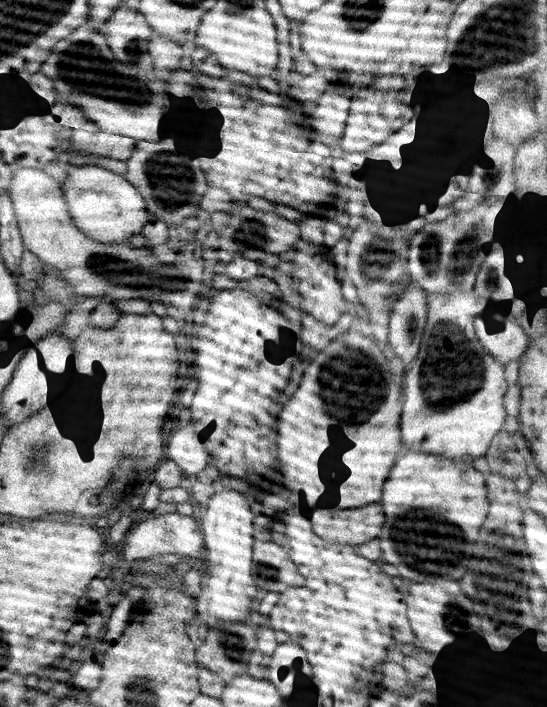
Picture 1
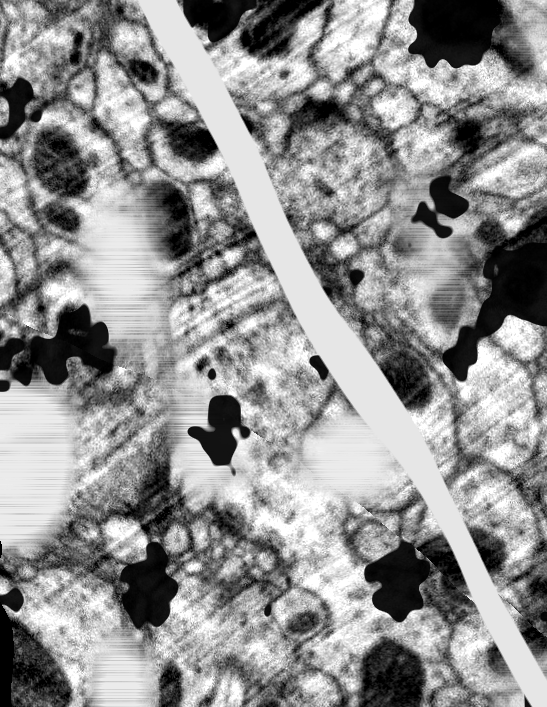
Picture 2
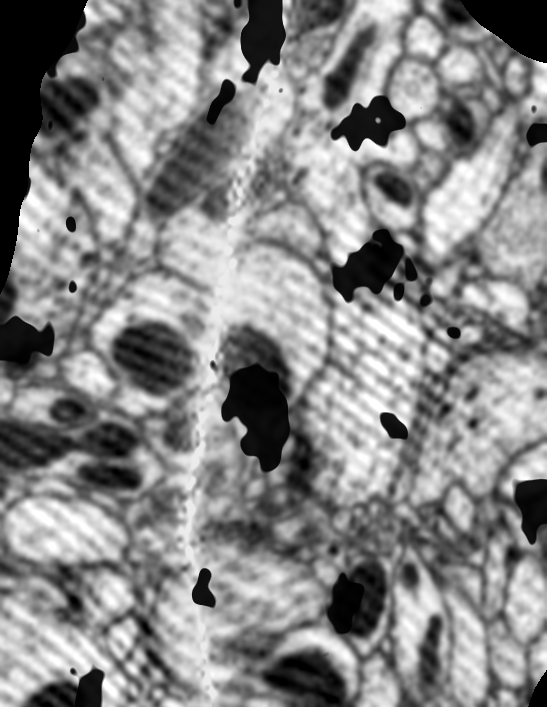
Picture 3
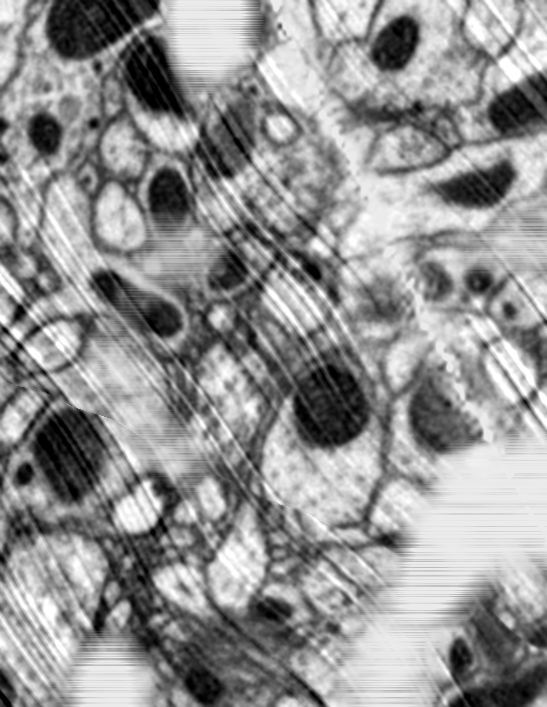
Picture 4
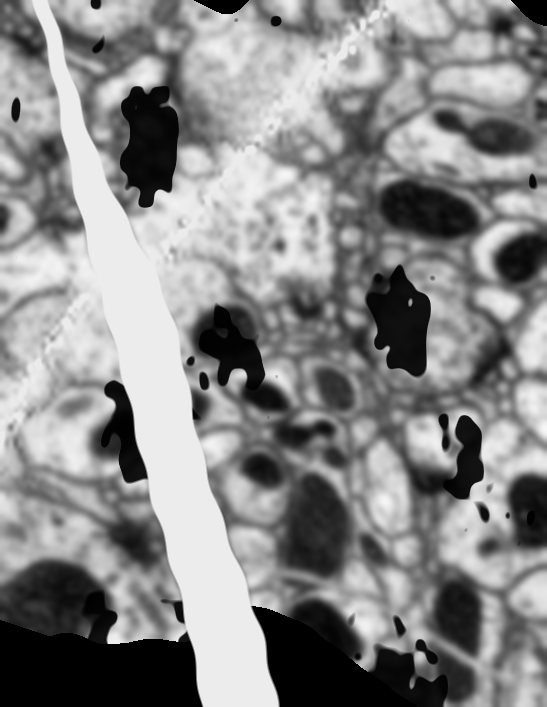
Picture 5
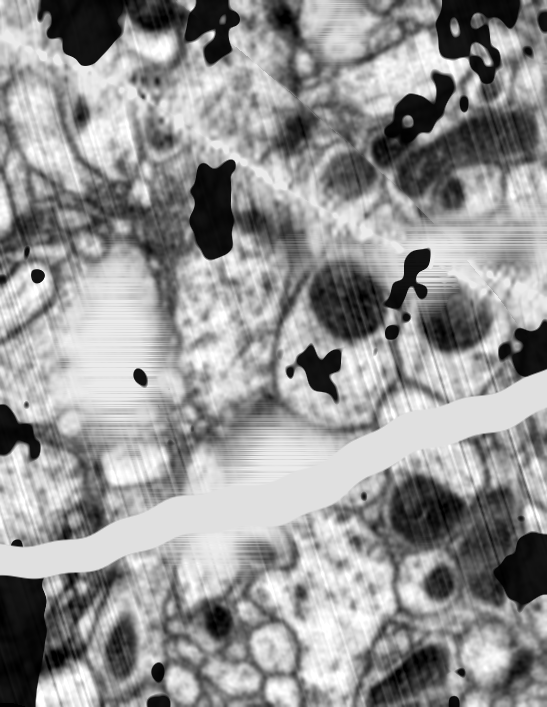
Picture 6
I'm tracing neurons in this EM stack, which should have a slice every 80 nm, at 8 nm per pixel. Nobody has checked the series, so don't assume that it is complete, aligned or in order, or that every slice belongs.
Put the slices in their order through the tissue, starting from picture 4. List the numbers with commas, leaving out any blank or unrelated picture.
4, 1, 6, 3, 5, 2

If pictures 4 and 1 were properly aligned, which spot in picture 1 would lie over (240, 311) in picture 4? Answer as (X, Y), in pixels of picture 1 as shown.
(261, 276)

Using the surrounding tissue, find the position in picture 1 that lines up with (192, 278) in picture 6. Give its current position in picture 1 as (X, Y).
(205, 331)

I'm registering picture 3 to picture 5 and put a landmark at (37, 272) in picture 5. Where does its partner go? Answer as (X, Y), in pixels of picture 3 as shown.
(340, 227)

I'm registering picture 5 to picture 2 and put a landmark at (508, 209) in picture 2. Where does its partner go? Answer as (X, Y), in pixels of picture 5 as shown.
(353, 481)

